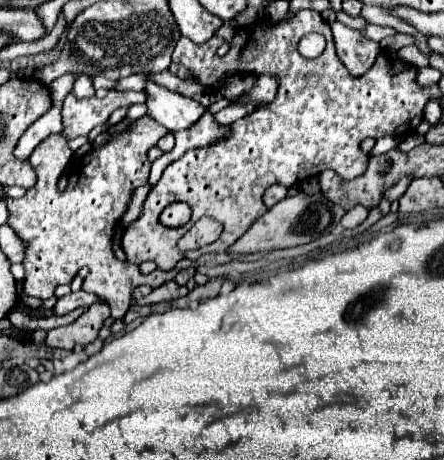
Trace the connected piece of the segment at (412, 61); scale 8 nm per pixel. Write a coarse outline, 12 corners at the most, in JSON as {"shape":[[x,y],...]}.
{"shape":[[412,44],[408,46],[408,64],[422,68],[428,58]]}

